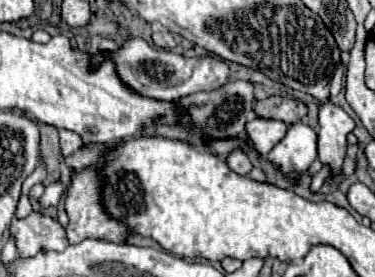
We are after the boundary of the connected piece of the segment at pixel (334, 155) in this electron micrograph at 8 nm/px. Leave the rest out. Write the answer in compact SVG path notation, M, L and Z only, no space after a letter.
M326 102L318 114L318 160L330 168L330 176L342 174L342 162L346 156L346 136L356 128L356 122L338 106Z

